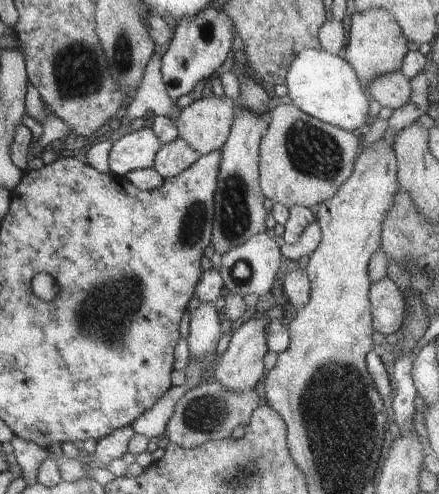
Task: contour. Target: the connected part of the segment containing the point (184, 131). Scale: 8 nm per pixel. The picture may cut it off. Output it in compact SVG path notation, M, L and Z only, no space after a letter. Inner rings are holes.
M226 95L195 100L175 122L178 136L200 155L220 150L232 128L234 105Z

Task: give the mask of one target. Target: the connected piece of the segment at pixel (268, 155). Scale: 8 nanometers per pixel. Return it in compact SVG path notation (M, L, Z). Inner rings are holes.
M280 104L268 114L268 130L259 144L260 188L266 198L288 208L302 205L315 209L321 202L328 200L350 178L356 157L361 150L361 142L353 132L336 128L314 118L294 105Z

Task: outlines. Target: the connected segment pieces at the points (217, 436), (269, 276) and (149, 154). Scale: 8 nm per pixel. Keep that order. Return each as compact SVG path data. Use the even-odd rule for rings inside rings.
M216 381L198 385L178 400L164 435L168 436L174 444L185 449L202 446L211 440L226 440L232 436L235 428L242 426L245 429L248 426L254 410L258 408L259 400L254 388L230 392Z
M266 233L256 234L246 244L232 248L228 254L222 256L219 272L230 294L266 296L273 288L282 260L285 260L285 257L278 248L278 244Z
M151 129L130 132L113 142L109 152L112 174L125 177L128 172L153 168L153 160L162 148Z

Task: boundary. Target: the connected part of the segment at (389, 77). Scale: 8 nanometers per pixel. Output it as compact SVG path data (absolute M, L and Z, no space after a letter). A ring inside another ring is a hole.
M401 70L384 74L374 80L367 80L366 86L371 99L376 100L382 108L396 110L411 100L410 79L406 78Z

